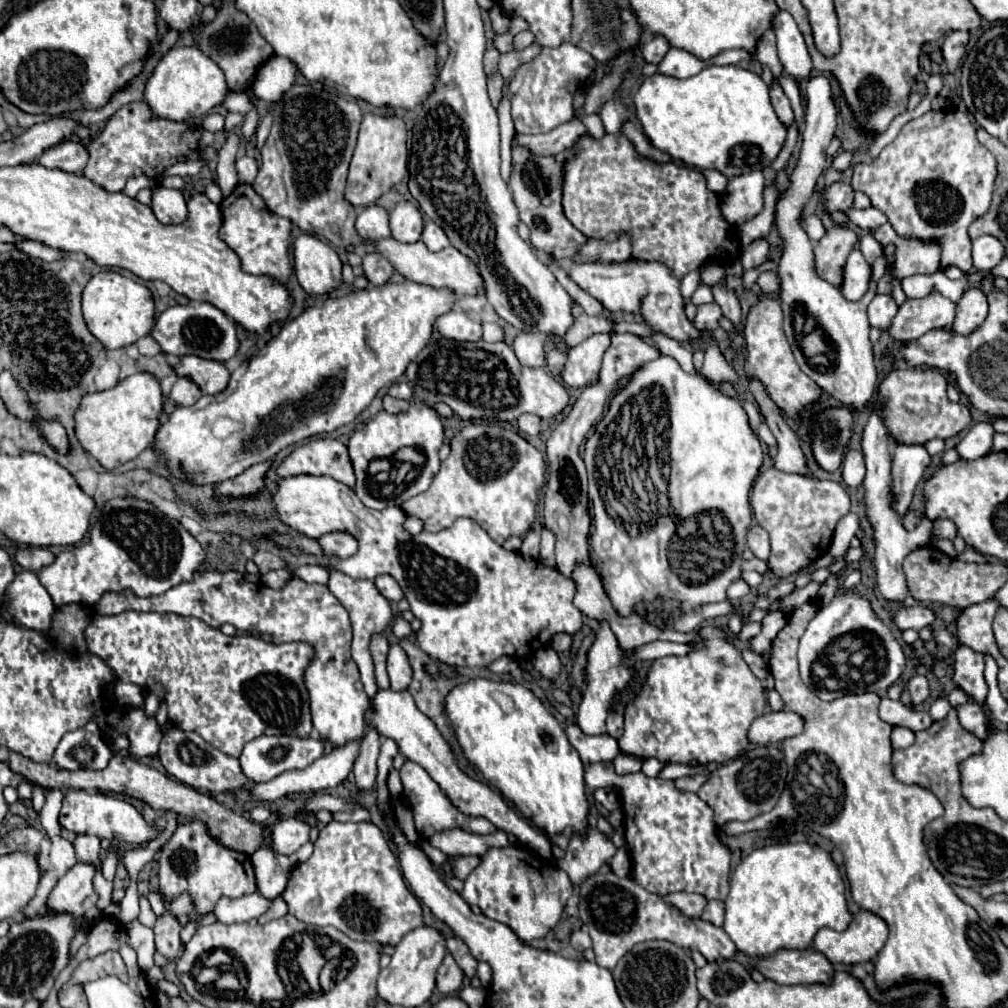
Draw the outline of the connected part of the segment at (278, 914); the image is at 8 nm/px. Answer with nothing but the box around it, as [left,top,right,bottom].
[259,900,287,924]

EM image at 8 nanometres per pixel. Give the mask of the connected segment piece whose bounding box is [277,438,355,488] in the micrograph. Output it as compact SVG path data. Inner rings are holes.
M317 438L309 444L297 446L277 468L277 474L283 478L297 474L331 476L351 488L355 484L347 446L331 438Z

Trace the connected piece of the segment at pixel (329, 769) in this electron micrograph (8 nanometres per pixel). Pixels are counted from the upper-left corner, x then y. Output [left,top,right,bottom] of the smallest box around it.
[249,740,359,802]

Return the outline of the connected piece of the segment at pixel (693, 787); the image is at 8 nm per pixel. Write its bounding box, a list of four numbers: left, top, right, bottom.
[675,774,707,792]

